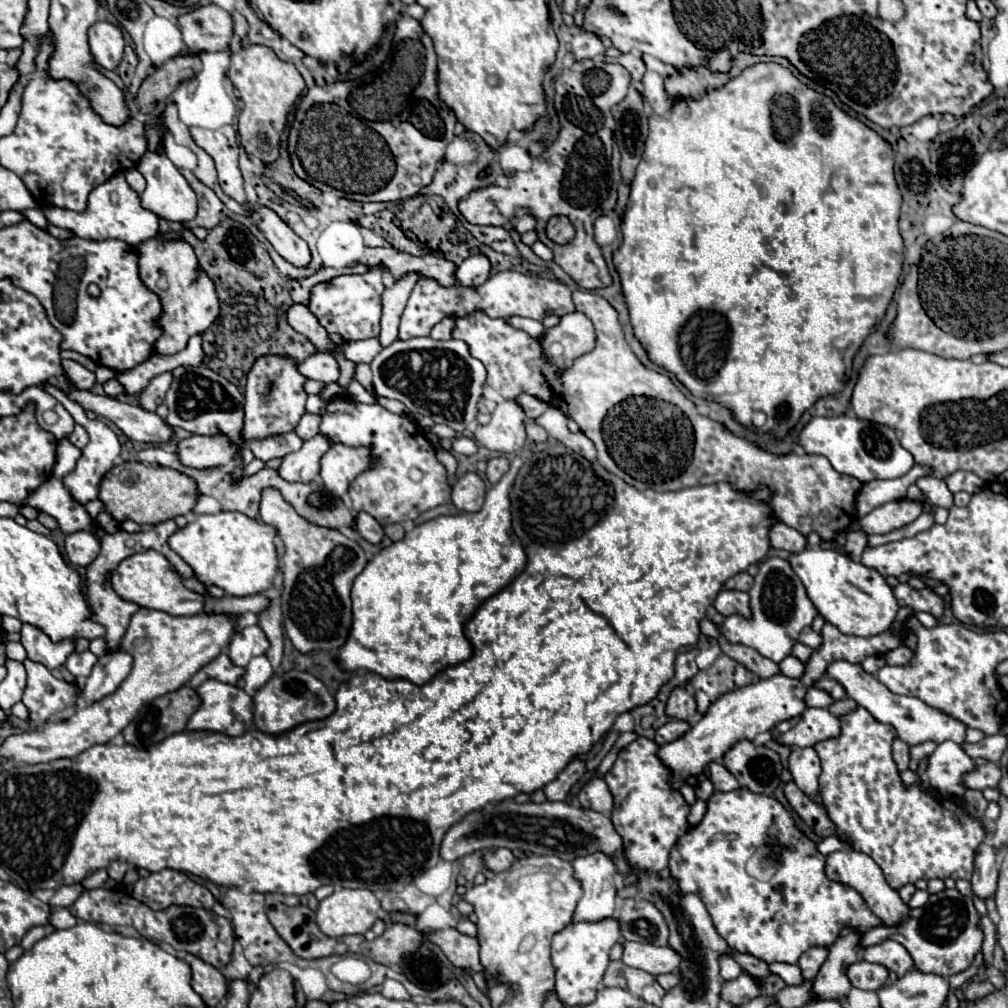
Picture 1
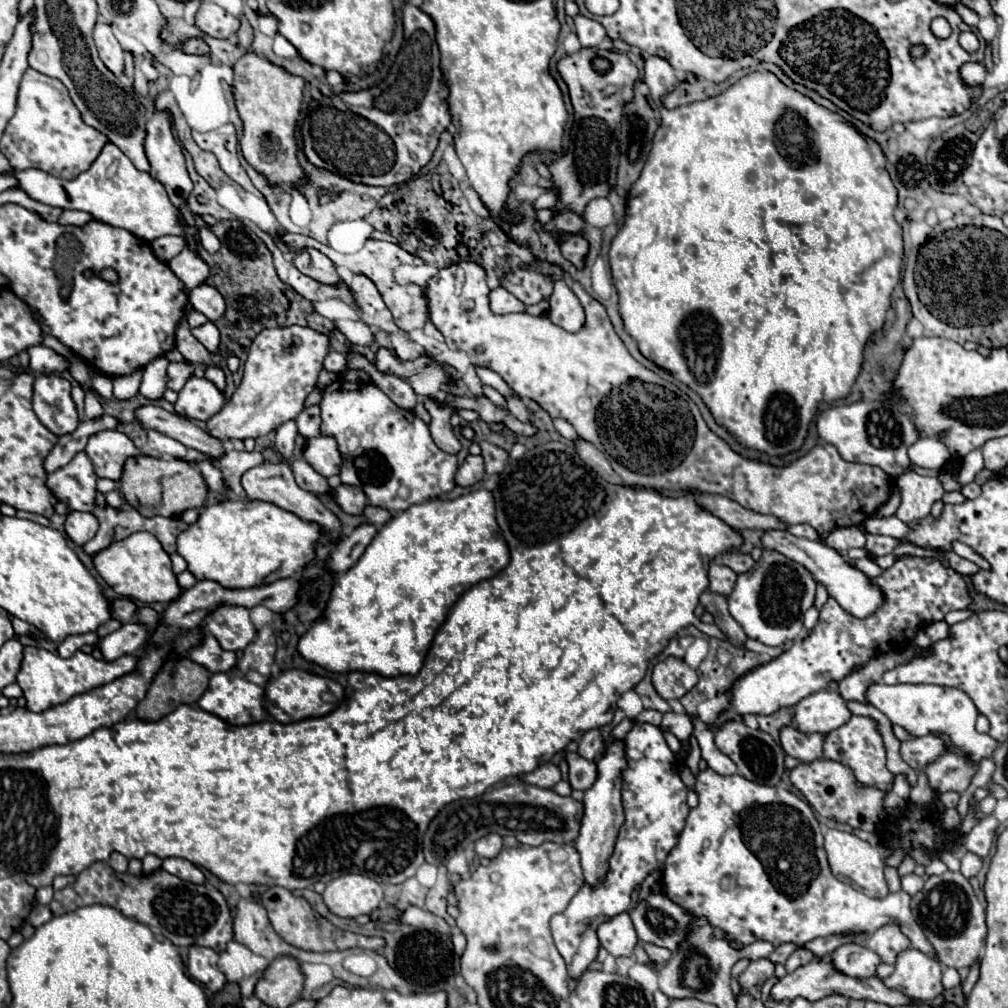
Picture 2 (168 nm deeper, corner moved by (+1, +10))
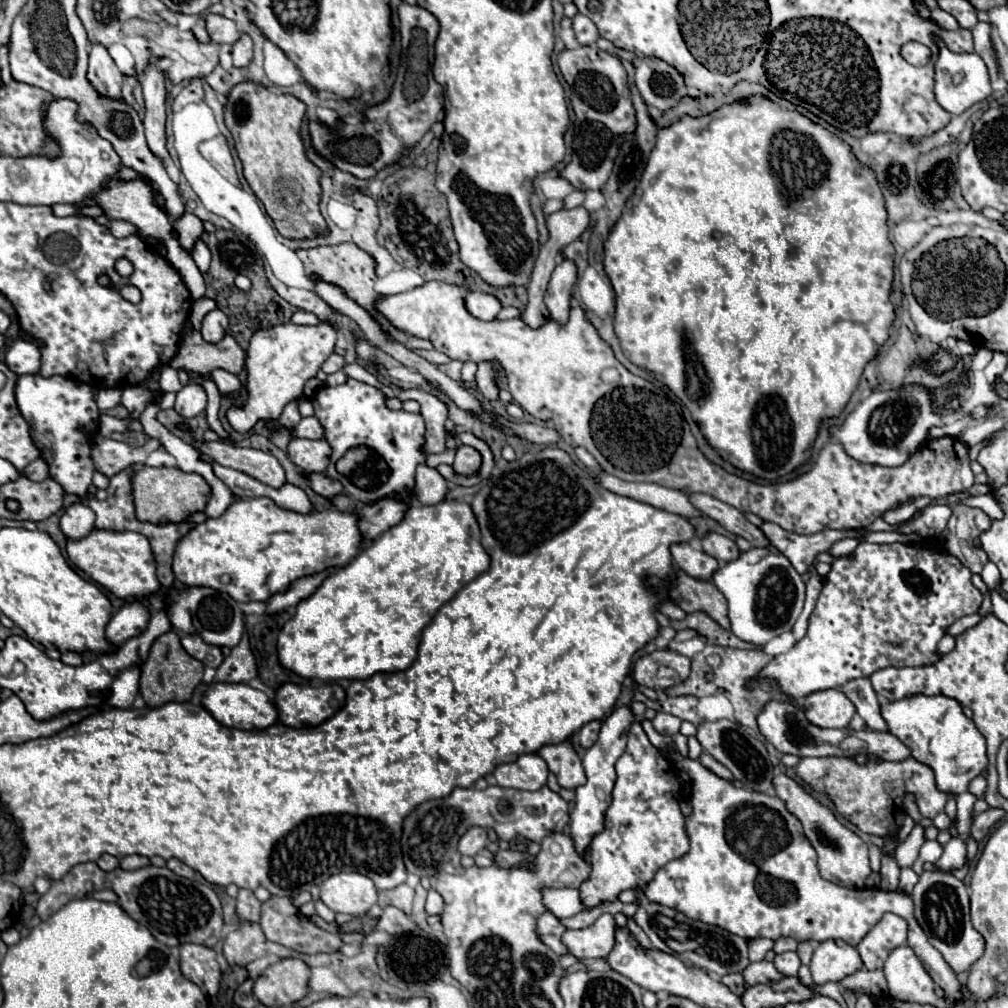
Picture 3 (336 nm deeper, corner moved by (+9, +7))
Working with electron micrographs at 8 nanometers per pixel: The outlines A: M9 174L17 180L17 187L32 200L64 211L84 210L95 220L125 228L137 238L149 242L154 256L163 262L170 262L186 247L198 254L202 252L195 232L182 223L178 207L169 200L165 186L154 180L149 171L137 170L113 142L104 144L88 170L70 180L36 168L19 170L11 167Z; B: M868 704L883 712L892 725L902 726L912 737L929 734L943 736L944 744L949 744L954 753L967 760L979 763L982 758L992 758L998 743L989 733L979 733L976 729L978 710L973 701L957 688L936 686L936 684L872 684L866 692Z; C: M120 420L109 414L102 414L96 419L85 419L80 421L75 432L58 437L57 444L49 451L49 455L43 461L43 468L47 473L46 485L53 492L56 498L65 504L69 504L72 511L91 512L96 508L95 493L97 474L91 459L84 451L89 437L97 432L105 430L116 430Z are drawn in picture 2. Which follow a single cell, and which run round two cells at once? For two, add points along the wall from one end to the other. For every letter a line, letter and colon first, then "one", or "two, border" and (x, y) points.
A: two, border (149, 242), (161, 235), (173, 234), (180, 235), (184, 239), (186, 246)
B: one
C: two, border (83, 451), (79, 451), (65, 465), (47, 475)

